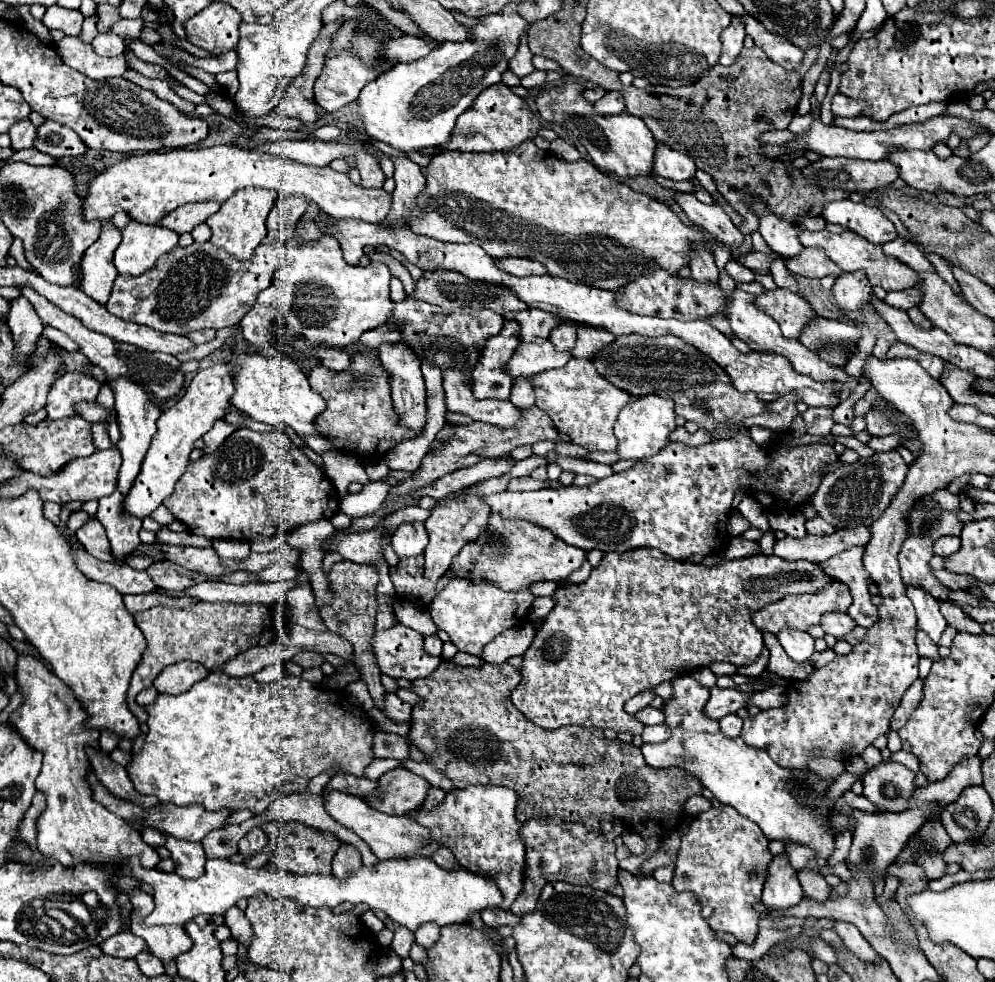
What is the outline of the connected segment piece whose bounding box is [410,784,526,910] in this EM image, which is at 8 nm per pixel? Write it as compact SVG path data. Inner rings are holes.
M492 784L468 786L464 790L448 792L446 800L436 810L428 814L416 810L410 818L430 830L430 840L448 846L462 868L492 878L504 896L500 908L510 910L510 904L522 890L526 864L526 846L520 838L522 822L516 818L516 804L518 794L510 788Z

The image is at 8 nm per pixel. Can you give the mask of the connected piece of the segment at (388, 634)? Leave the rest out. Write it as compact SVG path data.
M398 622L388 630L374 632L372 646L374 646L374 654L376 654L376 662L378 662L380 672L386 674L386 676L392 676L392 678L406 678L410 682L418 680L418 678L426 678L442 662L440 656L438 658L430 656L424 650L424 636L420 632L414 632L412 628L406 628L406 626L398 624Z

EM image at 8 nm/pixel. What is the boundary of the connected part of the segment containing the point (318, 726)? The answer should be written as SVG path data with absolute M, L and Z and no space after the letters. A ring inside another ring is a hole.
M210 674L206 680L194 684L188 692L184 694L178 694L178 696L172 696L172 694L158 694L156 698L156 704L152 706L146 706L148 710L148 734L146 734L146 744L144 748L132 756L132 764L128 766L128 772L130 772L130 780L134 782L134 788L140 792L140 794L154 794L160 802L172 802L176 806L188 806L188 804L200 804L204 806L206 810L240 810L240 808L246 808L246 810L252 810L256 816L260 816L272 802L276 802L282 794L294 794L294 792L306 792L308 790L308 784L314 776L322 774L322 772L328 772L328 770L336 770L336 772L350 772L352 776L364 776L364 770L366 766L376 758L374 752L372 752L372 742L374 742L374 726L370 724L368 716L352 706L346 696L342 696L340 692L334 692L334 690L328 690L328 688L322 688L322 686L316 686L312 682L306 682L304 678L296 678L296 676L284 676L282 680L278 682L272 682L272 684L258 684L252 676L244 676L244 678L228 678L228 676L222 676L222 674Z

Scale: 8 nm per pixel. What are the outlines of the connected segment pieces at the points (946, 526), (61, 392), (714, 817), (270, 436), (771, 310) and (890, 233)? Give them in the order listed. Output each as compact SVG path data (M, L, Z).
M940 488L928 496L922 496L914 502L910 514L906 516L908 522L908 538L902 542L902 548L898 552L898 562L902 564L902 580L904 586L918 586L932 594L936 600L950 600L950 592L932 572L930 568L930 558L934 556L934 542L942 536L948 534L958 534L962 532L964 522L960 520L960 498L958 494L952 494L948 488Z
M82 372L64 374L52 384L48 392L48 404L46 404L48 418L60 420L78 414L74 406L80 402L96 402L98 390L100 382L94 380L92 376L86 376Z
M712 806L710 810L700 812L692 818L690 832L682 836L682 846L678 852L676 872L672 886L678 892L694 892L702 904L702 916L708 920L708 924L718 932L732 932L740 942L752 946L758 934L758 920L760 912L754 908L760 902L764 882L768 878L768 866L774 856L768 850L768 840L762 836L762 830L740 816L732 806Z
M238 428L226 438L218 452L190 462L184 476L176 482L174 492L162 504L194 534L210 540L252 540L256 534L286 534L320 518L332 518L340 510L340 496L332 480L292 444L286 432L260 434L250 428Z
M788 288L766 290L760 296L756 296L754 304L780 324L784 336L792 338L798 338L808 326L808 322L818 316L816 310L802 296L790 292Z
M848 198L824 204L822 218L832 224L842 224L848 230L864 236L872 244L884 244L896 238L894 224L874 206L852 202Z

